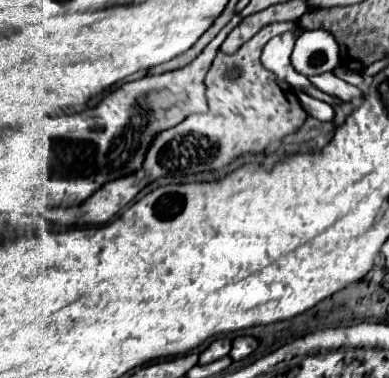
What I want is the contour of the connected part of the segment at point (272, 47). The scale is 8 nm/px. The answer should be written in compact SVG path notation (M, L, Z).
M293 31L273 37L273 39L265 45L265 49L263 49L261 63L263 63L269 71L273 71L281 81L289 83L291 87L295 87L295 89L299 87L299 89L303 89L305 93L309 93L309 95L313 95L313 97L317 97L317 99L329 103L329 105L333 105L333 103L341 103L339 99L329 97L329 95L321 93L319 89L315 89L315 87L309 83L307 77L301 77L301 75L291 67L289 57L291 57L295 39L297 39L297 35L295 35Z

